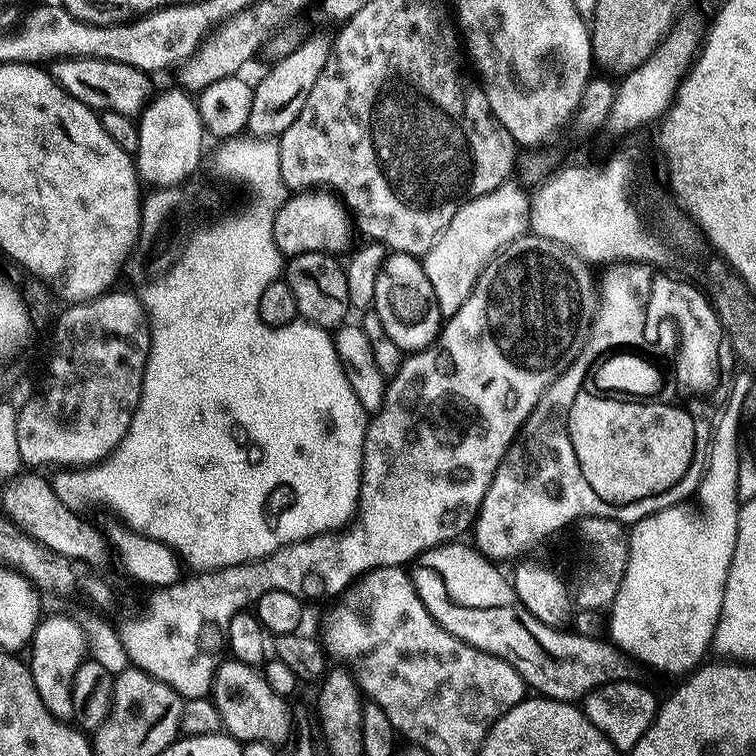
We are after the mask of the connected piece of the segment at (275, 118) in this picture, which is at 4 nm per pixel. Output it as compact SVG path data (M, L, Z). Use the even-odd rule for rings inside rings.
M312 36L309 40L301 39L292 52L285 52L280 60L260 81L255 81L252 90L252 105L247 131L254 136L279 138L283 136L290 122L298 118L301 101L309 90L318 82L318 74L332 57L333 41L324 36Z

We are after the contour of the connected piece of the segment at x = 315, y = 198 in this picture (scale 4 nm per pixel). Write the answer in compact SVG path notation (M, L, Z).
M297 191L289 195L274 218L274 242L278 250L288 258L307 252L341 254L340 252L346 251L352 244L354 220L348 217L347 211L349 212L349 209L345 201L331 191Z

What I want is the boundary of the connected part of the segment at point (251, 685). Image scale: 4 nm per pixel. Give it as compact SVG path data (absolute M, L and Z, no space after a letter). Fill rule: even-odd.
M231 658L225 659L216 670L210 696L216 701L223 731L235 740L267 740L273 746L280 746L292 732L289 701L270 690L270 682L266 682L263 671L257 670L251 664L243 664Z

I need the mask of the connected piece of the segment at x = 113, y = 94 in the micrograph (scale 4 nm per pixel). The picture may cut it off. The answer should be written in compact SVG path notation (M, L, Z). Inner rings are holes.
M63 59L55 61L50 71L54 79L78 102L93 110L111 110L130 117L143 113L153 99L152 79L135 63L122 64L119 60Z

